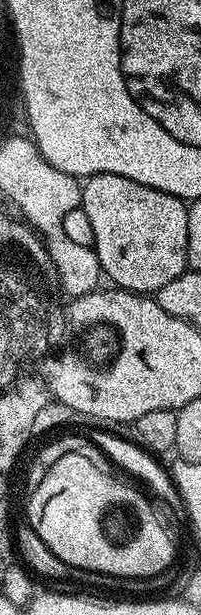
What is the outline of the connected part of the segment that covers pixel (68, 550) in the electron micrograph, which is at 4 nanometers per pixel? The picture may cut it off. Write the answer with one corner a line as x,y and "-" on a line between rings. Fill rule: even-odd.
88,453
67,454
50,462
29,498
28,524
59,560
65,561
75,570
93,571
110,579
149,578
152,574
153,577
161,575
166,568
174,565
169,558
169,545
175,541
174,535
165,531
160,516
145,499
147,494
144,489
136,490
137,486
132,481
124,477
116,478
115,475
100,470
89,457

